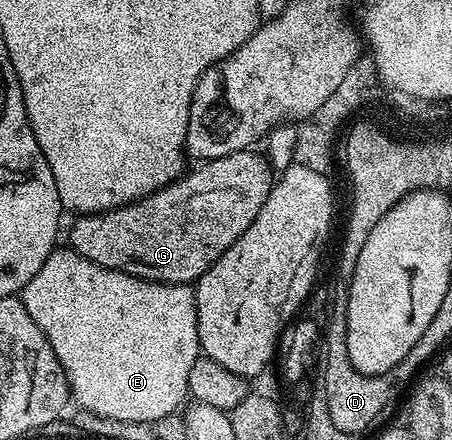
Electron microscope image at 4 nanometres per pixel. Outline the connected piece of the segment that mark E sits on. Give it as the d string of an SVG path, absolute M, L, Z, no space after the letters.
M63 245L49 253L33 281L23 287L21 298L29 317L37 321L53 353L57 353L74 402L76 399L82 410L113 421L157 421L157 417L174 415L184 406L189 369L201 355L194 286L154 283L117 269L105 269L105 265L97 265Z

